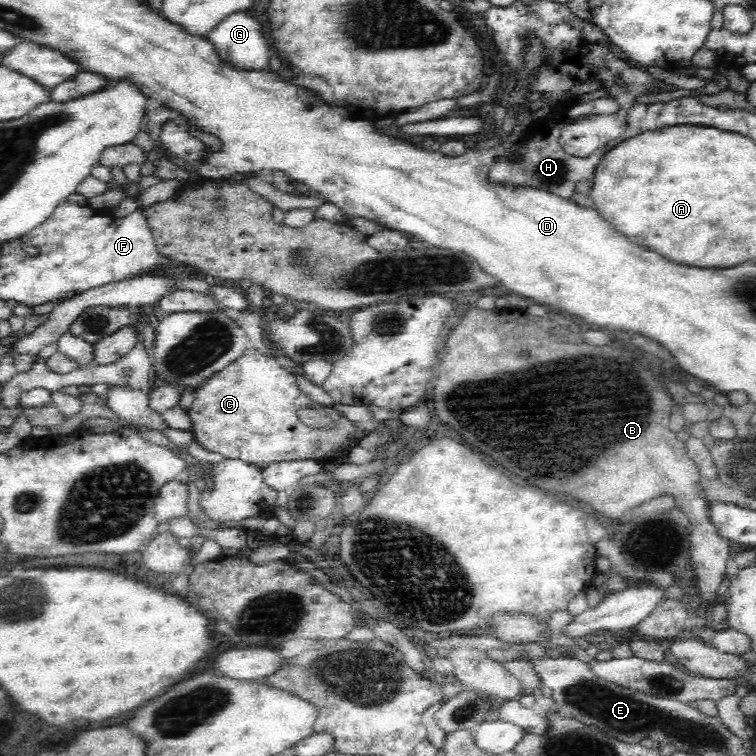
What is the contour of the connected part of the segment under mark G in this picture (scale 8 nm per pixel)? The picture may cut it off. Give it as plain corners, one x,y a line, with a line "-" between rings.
236,10
220,18
208,33
226,62
236,66
265,68
270,58
266,32
260,20
247,10

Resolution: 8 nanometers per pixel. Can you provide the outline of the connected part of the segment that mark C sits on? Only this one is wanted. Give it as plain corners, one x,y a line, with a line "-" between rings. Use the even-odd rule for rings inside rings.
249,345
236,360
230,362
222,370
210,374
206,380
202,380
195,387
195,399
192,406
188,408
188,414
192,421
191,433
195,441
205,450
219,452
226,460
240,459
254,466
264,468
270,462
282,462
300,459
331,459
341,455
336,448
343,444
347,449
352,444
352,424
342,413
338,413
333,407
319,405
312,401
308,395
298,387
298,375
286,370
276,356
262,354
255,347
-
310,408
326,414
334,426
332,428
311,428
300,421
298,412

